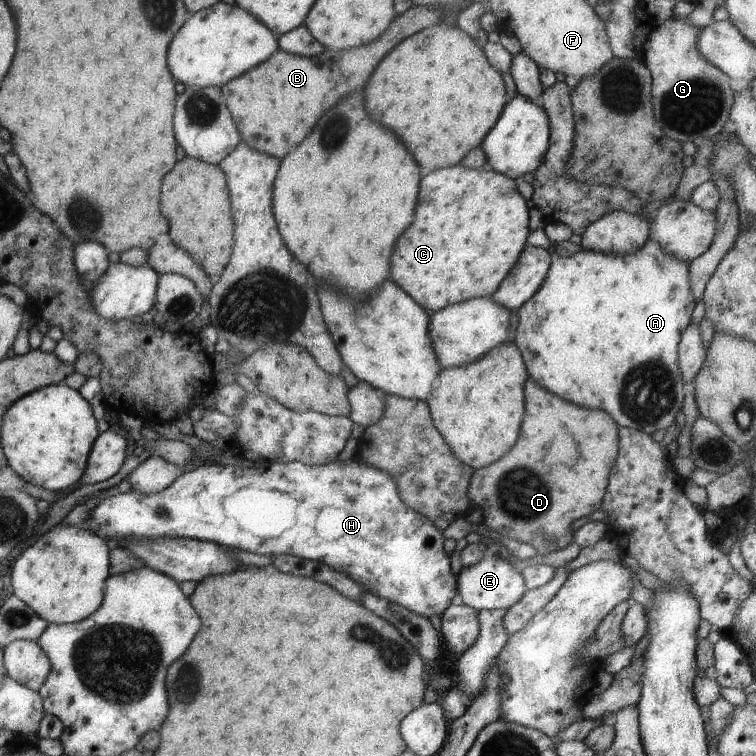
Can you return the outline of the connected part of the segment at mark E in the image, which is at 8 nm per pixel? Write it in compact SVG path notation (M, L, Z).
M486 554L478 563L462 567L456 574L456 589L457 602L477 611L507 610L526 591L521 573L509 561L492 554Z

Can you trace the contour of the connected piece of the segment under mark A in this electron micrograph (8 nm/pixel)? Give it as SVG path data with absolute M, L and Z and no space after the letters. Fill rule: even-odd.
M649 237L644 240L644 243L632 253L625 253L624 255L603 254L593 251L577 251L570 257L553 256L551 264L549 265L547 274L544 276L540 287L535 291L535 294L525 300L525 302L518 308L517 327L514 333L513 342L523 356L525 362L525 370L527 374L541 386L547 388L549 392L557 394L559 398L567 400L585 408L599 408L605 410L615 424L625 426L628 429L641 431L651 435L655 430L663 428L664 430L675 421L675 415L679 411L681 402L683 400L683 390L681 389L684 380L680 375L678 369L678 342L683 330L690 323L691 311L693 310L694 300L691 296L689 284L690 262L688 260L679 260L676 256L668 255L659 246L659 243L653 238Z

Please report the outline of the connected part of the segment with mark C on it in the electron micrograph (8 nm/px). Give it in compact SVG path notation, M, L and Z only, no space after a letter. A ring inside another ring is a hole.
M449 166L429 172L419 182L413 222L395 240L389 262L391 280L427 312L475 298L479 294L481 297L489 297L525 248L525 239L531 232L527 223L529 206L529 202L517 191L513 179L488 167L468 169L463 166Z

